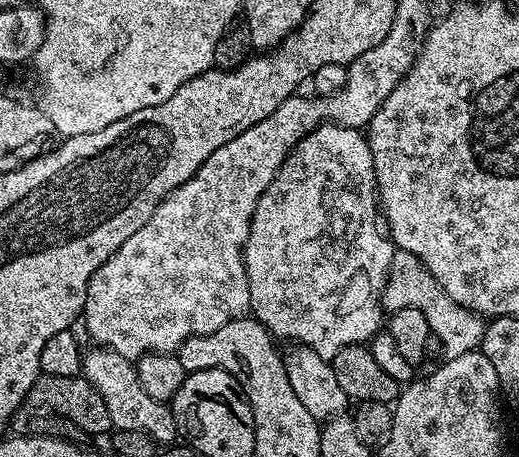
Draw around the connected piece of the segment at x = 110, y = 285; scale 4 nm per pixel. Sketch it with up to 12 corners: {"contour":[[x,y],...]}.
{"contour":[[416,55],[224,143],[90,277],[87,331],[131,359],[250,309],[260,195],[313,129],[365,130]]}

